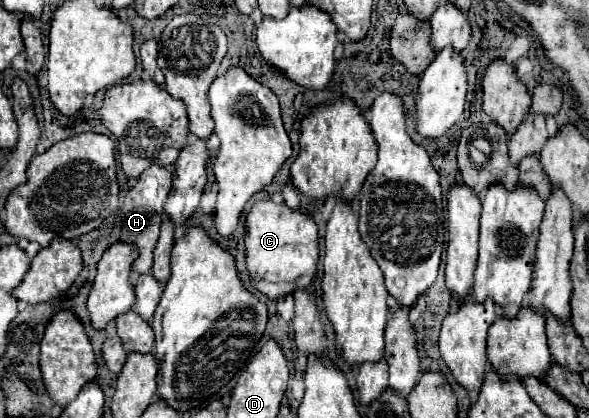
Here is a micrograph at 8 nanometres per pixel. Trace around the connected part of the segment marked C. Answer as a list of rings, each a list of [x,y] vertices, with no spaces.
[[[257,203],[247,215],[245,233],[247,275],[253,287],[271,301],[285,299],[297,289],[307,289],[317,273],[317,225],[305,211],[291,211],[285,203]]]

